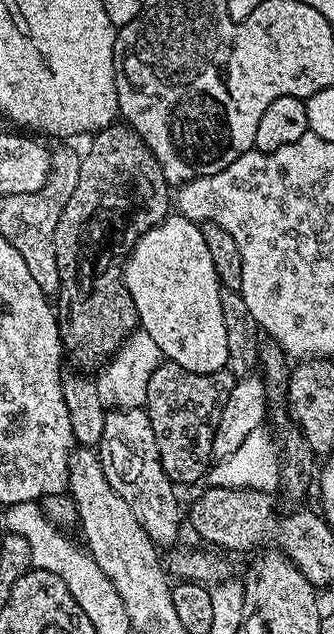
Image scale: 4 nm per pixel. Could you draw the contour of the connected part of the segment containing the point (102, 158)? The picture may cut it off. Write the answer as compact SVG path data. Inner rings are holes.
M117 121L97 131L90 143L92 148L85 150L80 160L78 185L74 185L74 193L70 193L70 201L66 201L62 217L58 217L58 229L54 229L54 257L58 257L60 274L60 290L54 307L56 320L60 322L60 341L67 358L72 358L76 366L73 368L84 373L103 368L125 339L137 330L134 301L124 284L124 260L135 243L170 214L170 185L164 180L154 153L150 153L135 129Z

